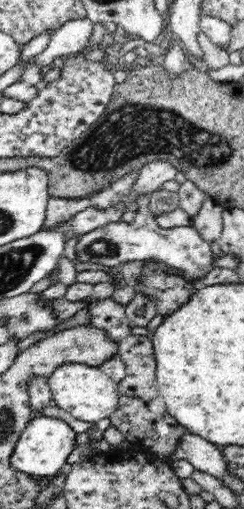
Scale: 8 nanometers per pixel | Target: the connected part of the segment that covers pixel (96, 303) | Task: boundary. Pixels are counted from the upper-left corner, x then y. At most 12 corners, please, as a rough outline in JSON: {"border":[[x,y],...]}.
{"border":[[112,298],[88,301],[86,326],[116,343],[131,335],[125,306]]}

